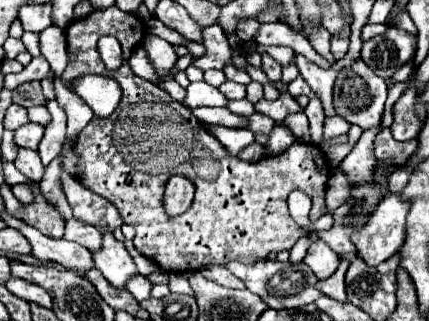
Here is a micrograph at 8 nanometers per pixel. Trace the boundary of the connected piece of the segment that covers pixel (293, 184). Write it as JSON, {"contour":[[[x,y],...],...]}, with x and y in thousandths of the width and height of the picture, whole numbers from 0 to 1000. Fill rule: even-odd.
{"contour":[[[420,318],[406,324],[406,336],[415,336],[415,361],[443,386],[462,474],[490,474],[490,486],[499,486],[499,530],[457,530],[457,542],[438,542],[457,579],[452,629],[438,660],[410,679],[392,685],[378,642],[382,579],[396,542],[368,536],[368,548],[350,548],[350,536],[312,536],[312,523],[284,498],[284,474],[266,461],[266,374],[214,368],[182,417],[177,449],[177,480],[186,492],[182,561],[191,579],[242,611],[280,654],[289,692],[317,710],[317,779],[368,822],[378,841],[466,841],[490,822],[527,829],[541,810],[592,822],[597,810],[620,804],[629,785],[676,779],[704,735],[718,729],[671,667],[667,617],[681,592],[704,592],[723,611],[723,685],[751,673],[751,642],[755,667],[765,660],[765,492],[737,449],[709,449],[690,436],[667,474],[648,486],[615,486],[601,505],[569,505],[541,486],[494,417],[485,417],[448,343],[429,336]],[[471,548],[499,548],[499,561],[471,561]]]}

